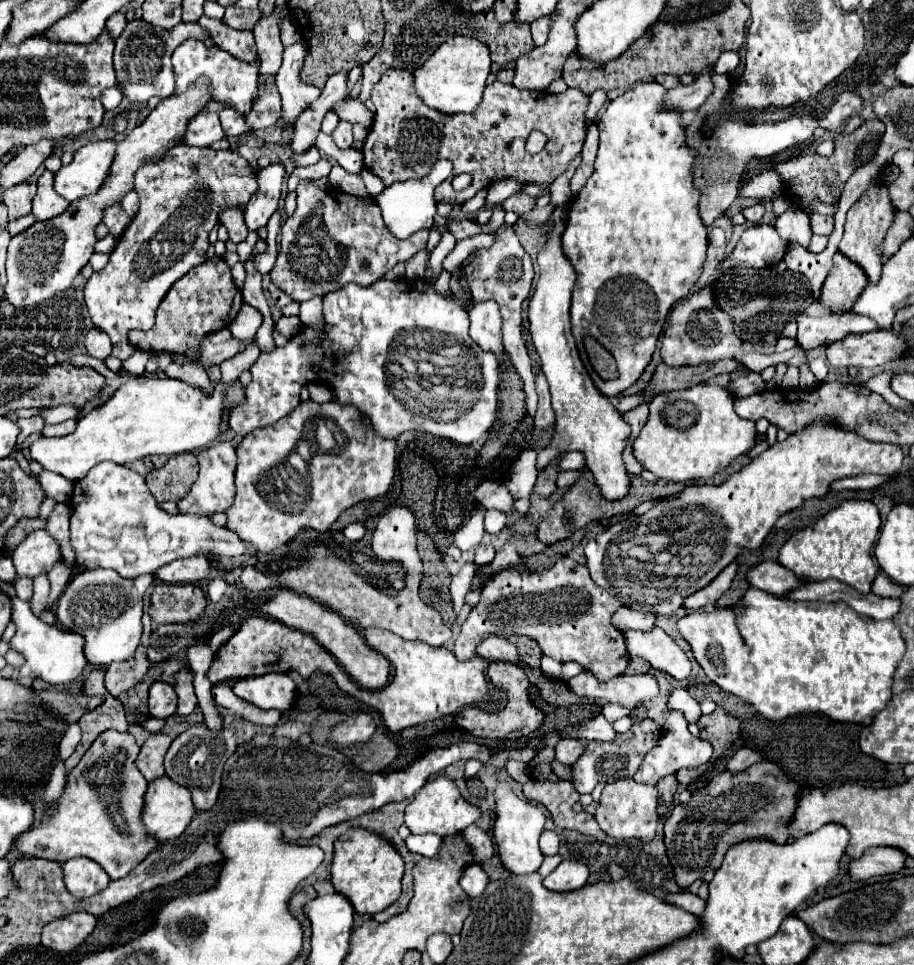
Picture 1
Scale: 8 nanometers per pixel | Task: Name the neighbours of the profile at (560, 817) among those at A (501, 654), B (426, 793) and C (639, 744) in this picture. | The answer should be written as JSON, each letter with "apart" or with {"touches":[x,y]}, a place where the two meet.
{"A":"apart","B":"apart","C":{"touches":[575,788]}}

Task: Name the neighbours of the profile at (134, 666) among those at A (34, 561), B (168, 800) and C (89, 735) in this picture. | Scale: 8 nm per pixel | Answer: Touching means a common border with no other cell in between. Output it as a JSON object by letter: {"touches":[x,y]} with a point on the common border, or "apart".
{"A":"apart","B":"apart","C":{"touches":[109,692]}}

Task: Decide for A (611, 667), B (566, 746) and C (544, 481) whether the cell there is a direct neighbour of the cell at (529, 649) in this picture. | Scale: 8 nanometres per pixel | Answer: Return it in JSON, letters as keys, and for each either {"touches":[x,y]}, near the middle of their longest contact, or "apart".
{"A":{"touches":[531,639]},"B":"apart","C":"apart"}

